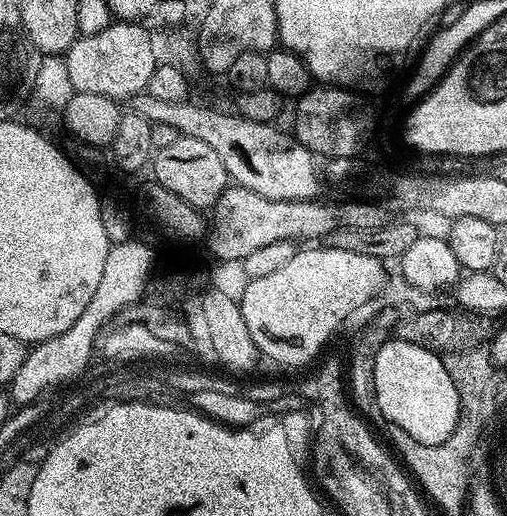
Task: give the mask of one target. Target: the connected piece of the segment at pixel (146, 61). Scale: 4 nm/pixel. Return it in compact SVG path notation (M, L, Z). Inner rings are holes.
M116 21L106 31L98 31L98 35L77 36L66 54L73 90L113 99L131 99L145 92L158 64L158 49L155 44L152 46L152 37L144 27L131 21Z

